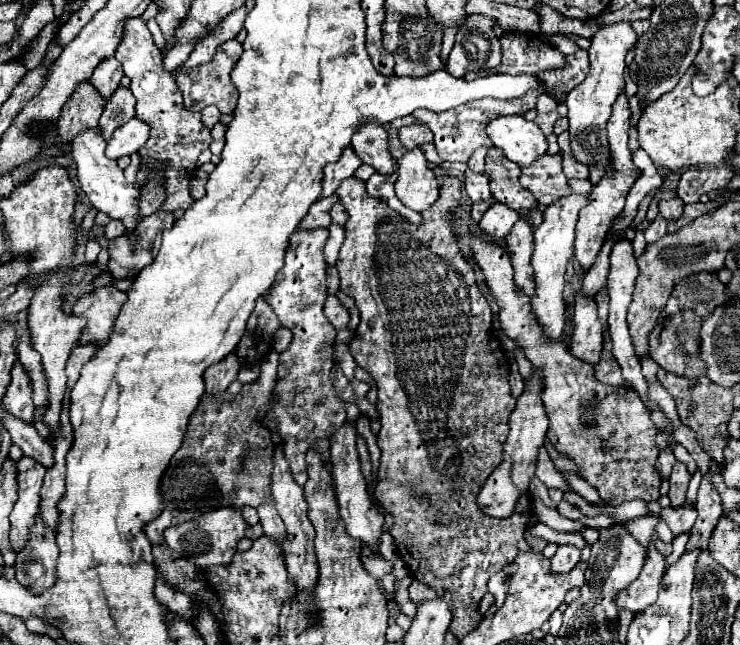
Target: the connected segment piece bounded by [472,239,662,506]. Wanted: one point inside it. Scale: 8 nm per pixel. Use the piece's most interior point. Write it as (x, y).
(606, 431)

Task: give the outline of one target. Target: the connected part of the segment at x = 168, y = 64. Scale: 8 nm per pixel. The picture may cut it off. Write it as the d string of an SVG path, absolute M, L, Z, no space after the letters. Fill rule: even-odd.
M186 44L176 45L176 47L168 50L163 58L164 70L168 72L173 72L178 66L186 61L186 59L188 59L193 49L194 45Z

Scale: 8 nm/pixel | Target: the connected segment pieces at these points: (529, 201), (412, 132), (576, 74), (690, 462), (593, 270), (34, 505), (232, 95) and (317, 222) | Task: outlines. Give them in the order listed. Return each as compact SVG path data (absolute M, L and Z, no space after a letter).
M490 147L486 153L486 173L490 177L490 191L496 201L506 203L518 213L526 213L538 205L534 195L518 183L520 167L510 163L510 159L506 159L498 147Z
M406 125L406 127L400 127L398 129L398 137L402 141L402 145L406 149L412 149L412 147L422 147L424 153L426 153L426 159L430 163L442 163L442 159L438 157L434 145L432 145L432 131L426 127L426 125Z
M578 49L576 55L566 55L566 67L560 67L556 71L542 71L540 79L554 89L552 97L558 99L586 79L586 75L590 71L588 65L590 65L588 63L588 51Z
M674 443L674 447L672 447L672 451L674 451L674 457L678 459L678 461L682 461L682 463L686 463L686 467L688 467L688 471L690 473L694 473L696 471L696 463L694 463L694 459L692 459L692 455L680 445L680 443Z
M606 241L594 261L594 265L586 271L584 275L584 283L582 283L582 295L594 299L594 295L606 285L606 275L608 275L608 269L610 269L610 249L612 249L612 241Z
M22 457L18 463L18 501L10 513L10 543L12 549L18 553L26 545L30 535L30 527L34 525L34 515L38 513L40 505L40 487L46 469L36 461Z
M226 41L218 47L214 59L190 73L178 73L176 75L176 85L184 95L184 107L190 111L202 111L208 105L216 105L220 109L220 113L232 113L236 107L236 99L238 99L238 91L234 87L234 83L230 81L230 71L234 67L234 63L240 59L242 55L242 45L238 41Z
M336 195L332 197L320 197L314 207L310 207L306 219L302 219L302 229L316 229L316 227L328 227L330 225L330 207L338 201Z

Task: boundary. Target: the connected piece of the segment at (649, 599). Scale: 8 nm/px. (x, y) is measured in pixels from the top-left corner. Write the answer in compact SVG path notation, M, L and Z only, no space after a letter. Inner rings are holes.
M654 531L652 543L648 547L648 559L646 559L642 573L626 589L618 591L618 599L614 599L614 603L620 607L620 611L630 609L632 613L638 613L656 601L660 581L662 581L662 575L666 569L666 559L664 559L664 555L658 553L658 549L654 545L656 541L658 541L658 533Z

